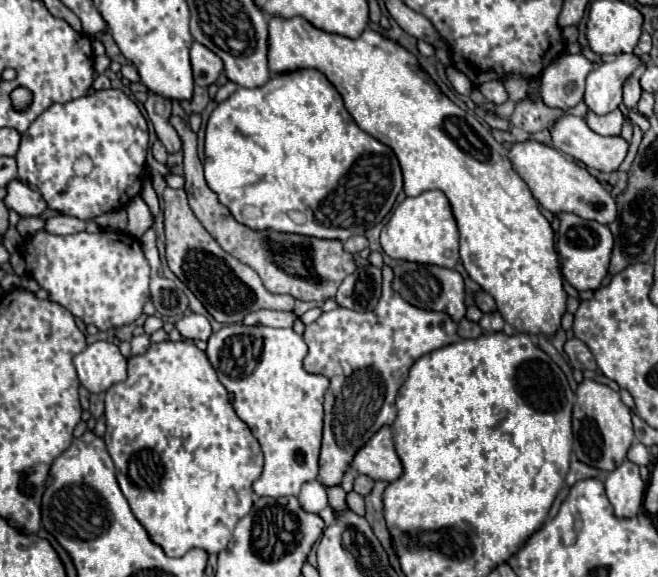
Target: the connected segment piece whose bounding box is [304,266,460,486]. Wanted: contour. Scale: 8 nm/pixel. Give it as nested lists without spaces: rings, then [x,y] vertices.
[[[390,266],[382,268],[382,296],[372,312],[352,312],[348,308],[336,308],[332,312],[322,312],[322,316],[308,324],[304,330],[304,342],[308,344],[308,354],[304,358],[304,368],[310,374],[322,374],[330,378],[330,388],[324,396],[324,440],[320,452],[320,482],[324,486],[336,486],[342,480],[354,454],[386,424],[396,418],[396,392],[408,376],[410,366],[424,354],[454,344],[460,340],[458,324],[446,312],[428,312],[408,304],[394,288],[394,272]]]

